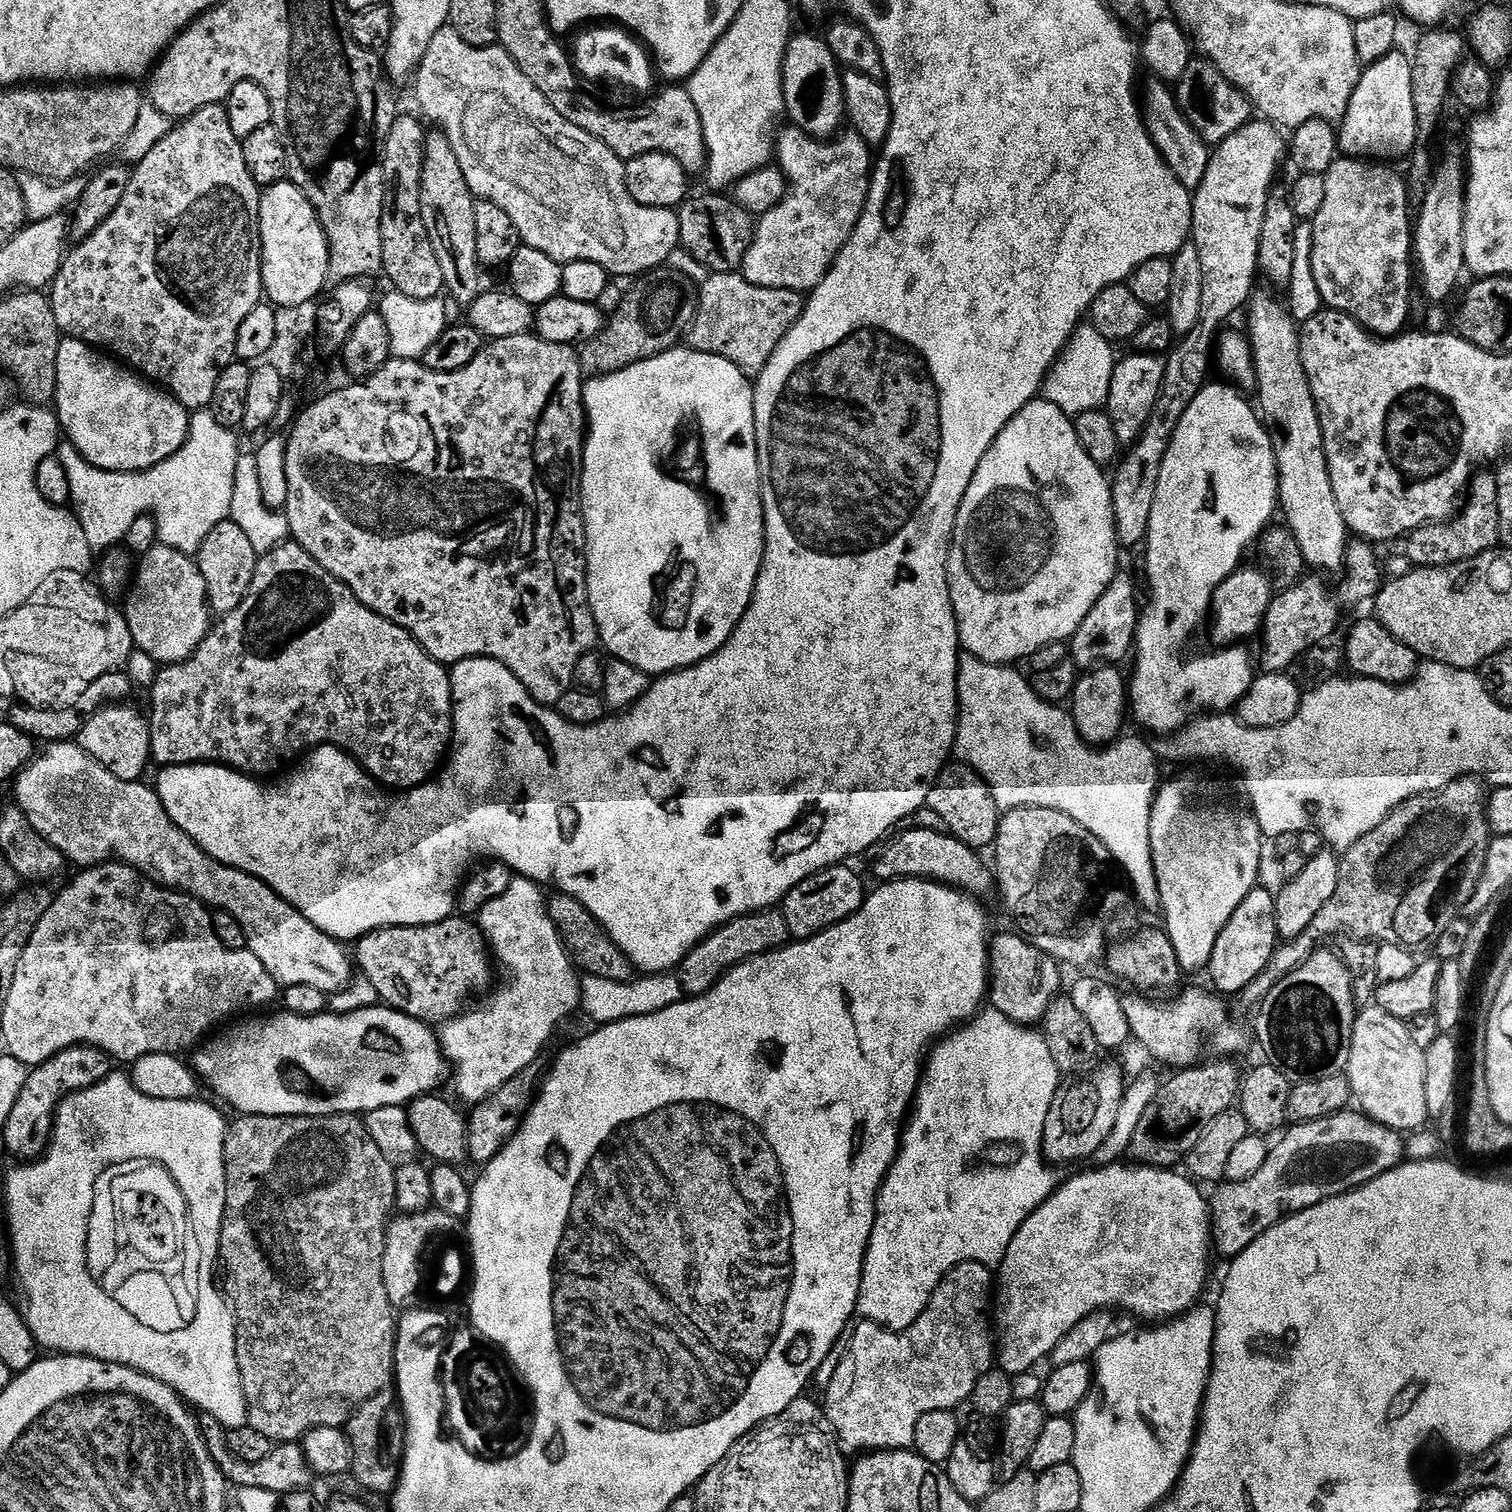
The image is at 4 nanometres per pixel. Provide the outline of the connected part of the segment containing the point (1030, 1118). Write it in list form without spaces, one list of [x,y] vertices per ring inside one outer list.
[[[999,1007],[990,1008],[959,1025],[931,1049],[922,1073],[923,1083],[920,1091],[916,1093],[910,1119],[902,1132],[900,1151],[880,1188],[880,1197],[876,1199],[876,1225],[872,1231],[872,1243],[868,1245],[868,1256],[864,1259],[862,1312],[867,1319],[875,1320],[876,1323],[893,1330],[907,1328],[924,1313],[926,1306],[932,1301],[933,1293],[938,1290],[938,1286],[951,1268],[965,1262],[999,1265],[1004,1258],[1006,1242],[1012,1239],[1013,1234],[1022,1226],[1022,1222],[1026,1222],[1028,1215],[1039,1210],[1058,1187],[1058,1179],[1056,1180],[1055,1174],[1047,1168],[1049,1165],[1044,1154],[1044,1131],[1050,1106],[1062,1087],[1062,1065],[1043,1031],[1025,1026]]]

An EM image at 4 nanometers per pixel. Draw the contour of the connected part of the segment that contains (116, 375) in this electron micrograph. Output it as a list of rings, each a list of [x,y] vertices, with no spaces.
[[[65,335],[61,339],[58,396],[64,399],[64,412],[73,434],[94,455],[104,459],[101,461],[139,470],[170,458],[184,445],[190,408],[175,391],[145,378],[133,368],[119,364],[114,357],[76,336]]]

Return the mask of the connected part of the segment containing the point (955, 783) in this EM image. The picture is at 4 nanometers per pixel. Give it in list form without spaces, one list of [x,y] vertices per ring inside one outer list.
[[[949,763],[933,784],[932,792],[928,795],[928,804],[938,815],[945,816],[949,824],[947,827],[969,845],[991,845],[995,841],[1002,804],[987,778],[981,774],[980,769],[973,768],[971,764]]]

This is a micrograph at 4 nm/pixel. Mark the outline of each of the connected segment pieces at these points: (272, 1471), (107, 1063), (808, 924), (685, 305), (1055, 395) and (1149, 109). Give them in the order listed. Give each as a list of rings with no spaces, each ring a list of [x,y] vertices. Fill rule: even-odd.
[[[203,1411],[198,1418],[205,1447],[212,1453],[213,1463],[218,1465],[225,1479],[235,1487],[262,1487],[279,1494],[287,1494],[296,1489],[311,1487],[314,1471],[305,1458],[303,1447],[295,1441],[285,1441],[275,1445],[260,1460],[250,1460],[238,1456],[230,1447],[224,1446],[227,1429],[220,1425],[214,1414]]]
[[[76,1044],[73,1048],[54,1054],[48,1060],[39,1061],[29,1071],[22,1086],[22,1094],[18,1094],[18,1102],[14,1102],[14,1110],[10,1110],[10,1118],[2,1125],[4,1140],[9,1148],[24,1155],[21,1156],[24,1158],[39,1157],[51,1141],[58,1123],[56,1111],[62,1107],[65,1096],[100,1083],[113,1071],[113,1057],[94,1044]]]
[[[851,863],[831,864],[828,868],[819,868],[810,878],[798,882],[788,891],[782,901],[782,911],[792,921],[793,929],[800,934],[819,934],[832,928],[838,922],[850,918],[859,910],[866,899],[864,880],[851,868]]]
[[[661,266],[645,271],[632,285],[633,288],[621,298],[616,313],[607,317],[601,332],[583,345],[582,363],[585,373],[615,374],[620,368],[644,359],[647,355],[679,345],[685,339],[684,332],[686,336],[691,329],[700,305],[700,293],[698,284],[686,274],[669,266]]]
[[[1081,323],[1048,371],[1048,378],[1042,389],[1043,399],[1054,402],[1073,418],[1103,405],[1110,394],[1110,382],[1118,359],[1117,353],[1112,353],[1112,348],[1113,341],[1107,340],[1095,324]]]
[[[1152,78],[1142,88],[1142,112],[1148,125],[1148,136],[1160,151],[1160,157],[1171,169],[1176,179],[1189,190],[1194,190],[1202,182],[1208,169],[1210,146],[1204,141],[1199,130],[1192,124],[1187,112],[1180,106],[1173,85],[1163,78]]]

